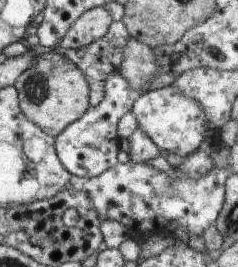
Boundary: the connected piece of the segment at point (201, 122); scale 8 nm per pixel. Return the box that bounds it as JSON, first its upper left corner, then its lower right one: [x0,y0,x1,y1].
[132,85,209,157]

